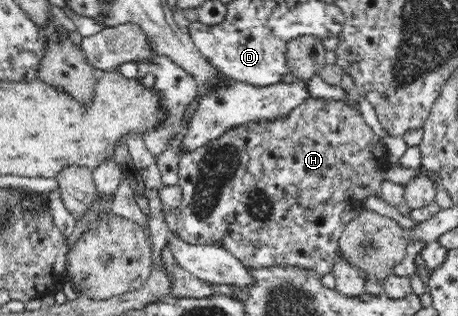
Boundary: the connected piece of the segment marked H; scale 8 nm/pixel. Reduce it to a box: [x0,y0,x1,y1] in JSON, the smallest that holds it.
[173,95,384,276]

